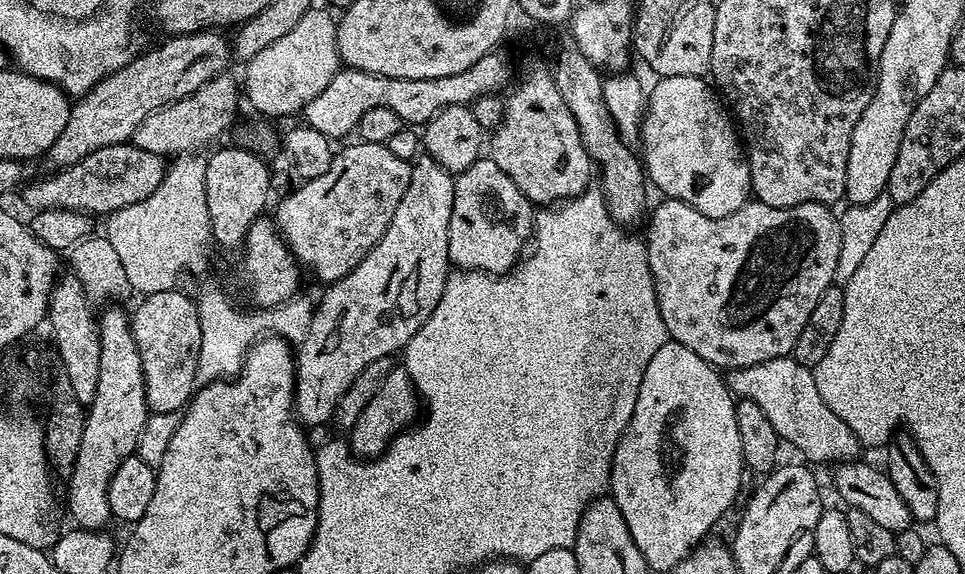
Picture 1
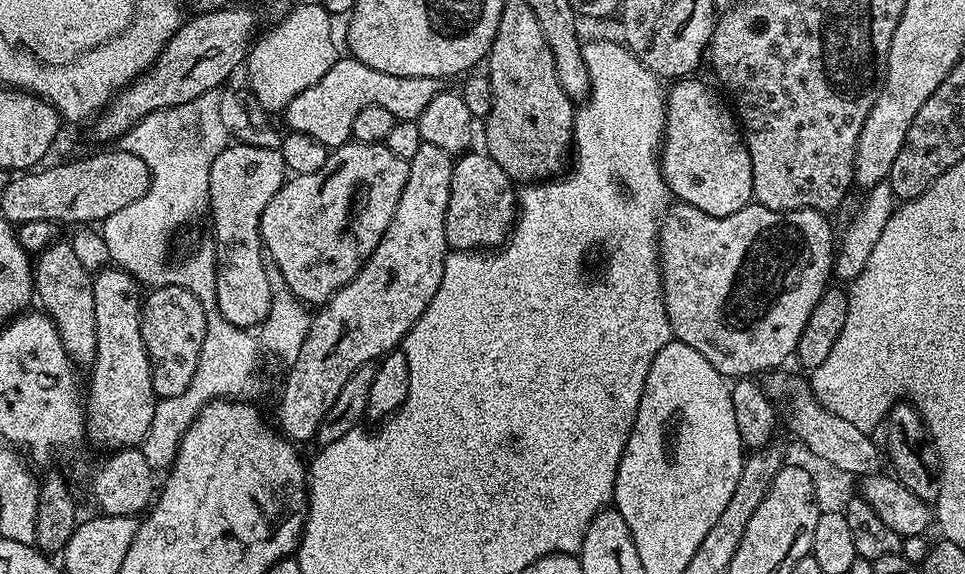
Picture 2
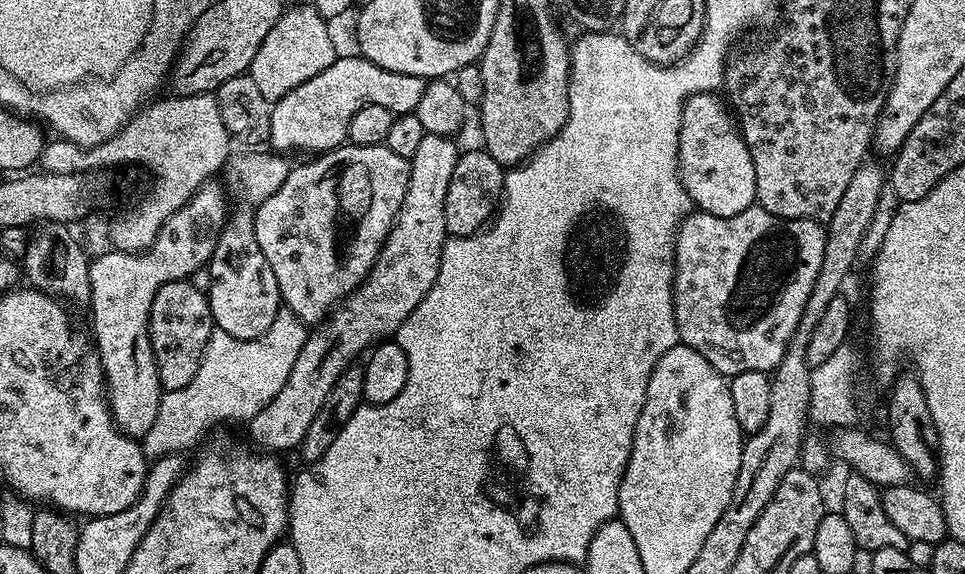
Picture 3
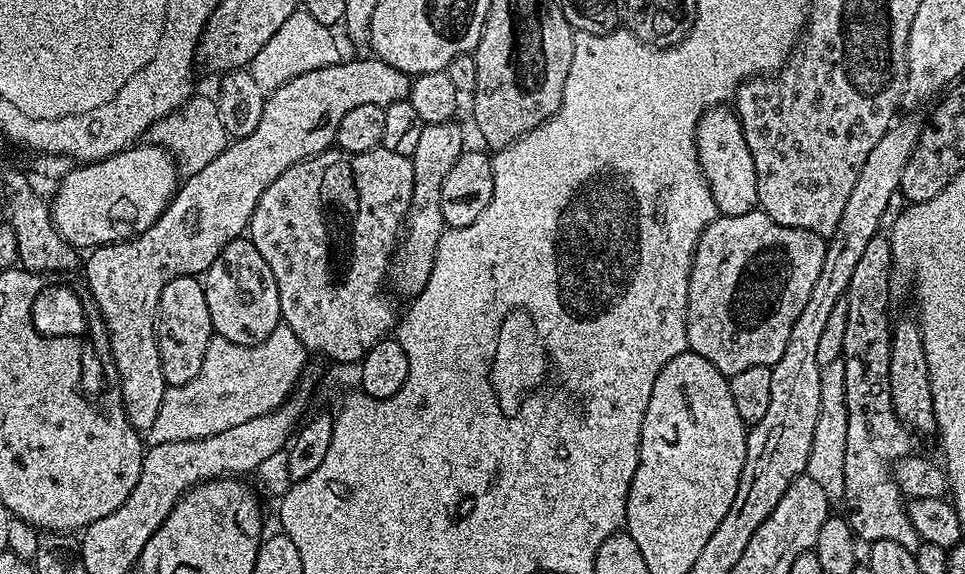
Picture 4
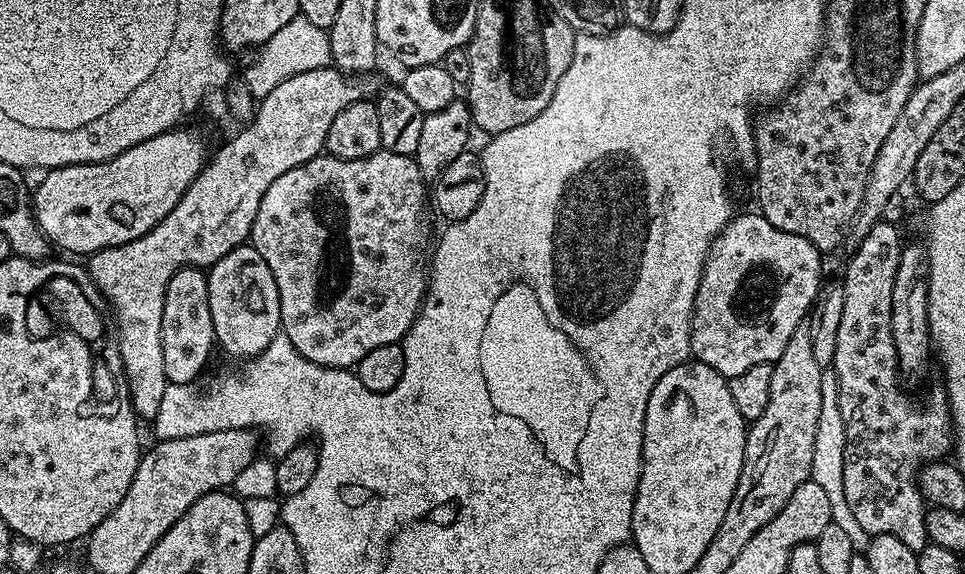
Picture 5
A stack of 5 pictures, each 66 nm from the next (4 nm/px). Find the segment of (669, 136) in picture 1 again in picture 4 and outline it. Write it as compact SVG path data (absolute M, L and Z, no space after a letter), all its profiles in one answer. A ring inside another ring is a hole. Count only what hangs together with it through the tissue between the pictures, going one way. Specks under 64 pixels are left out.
M713 105L704 112L696 127L696 149L700 155L700 168L707 178L708 188L715 200L717 211L724 216L737 216L755 211L757 202L757 174L754 160L750 155L750 148L742 134L740 120L735 111L727 105Z

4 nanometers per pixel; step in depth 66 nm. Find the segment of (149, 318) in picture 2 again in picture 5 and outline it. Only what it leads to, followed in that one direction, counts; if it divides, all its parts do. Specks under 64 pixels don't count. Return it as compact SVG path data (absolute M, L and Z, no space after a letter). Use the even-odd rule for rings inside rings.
M180 268L178 274L174 274L174 278L170 278L170 286L166 286L166 306L162 308L162 362L166 365L166 378L170 384L195 384L201 378L200 375L204 372L204 367L208 364L208 359L212 356L212 348L214 352L214 345L216 344L216 335L214 334L214 318L210 318L210 290L208 289L208 273L202 268Z

